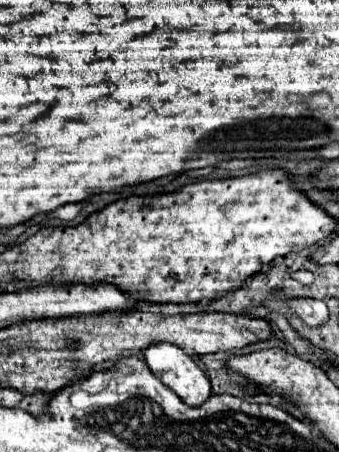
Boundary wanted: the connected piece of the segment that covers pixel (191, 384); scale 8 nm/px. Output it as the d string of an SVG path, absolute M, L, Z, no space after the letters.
M158 342L144 350L144 360L152 374L188 406L200 406L210 396L210 378L180 346Z

